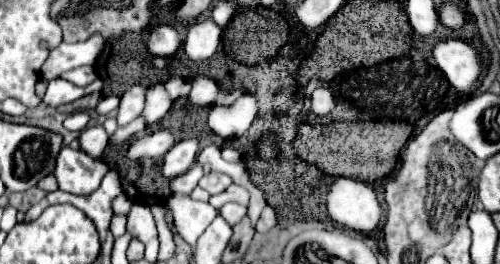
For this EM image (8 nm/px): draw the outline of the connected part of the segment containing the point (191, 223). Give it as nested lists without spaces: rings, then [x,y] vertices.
[[[171,194],[165,206],[173,214],[175,230],[181,238],[187,240],[187,244],[195,246],[199,236],[205,232],[205,228],[211,224],[211,220],[219,214],[211,204],[191,200],[187,194]]]

